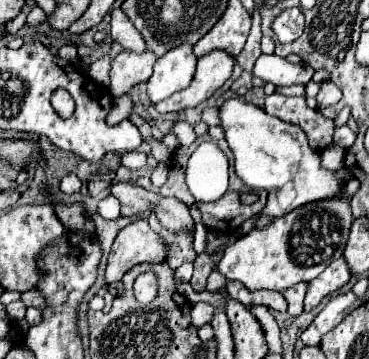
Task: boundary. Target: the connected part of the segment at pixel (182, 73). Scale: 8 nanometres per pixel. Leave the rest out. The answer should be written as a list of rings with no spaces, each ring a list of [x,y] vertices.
[[[178,45],[170,49],[164,57],[160,57],[154,65],[152,77],[146,81],[148,99],[158,103],[172,93],[190,85],[196,71],[196,57],[192,53],[192,45]]]

